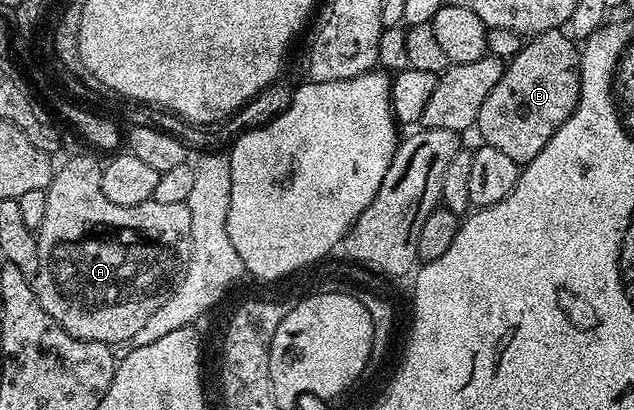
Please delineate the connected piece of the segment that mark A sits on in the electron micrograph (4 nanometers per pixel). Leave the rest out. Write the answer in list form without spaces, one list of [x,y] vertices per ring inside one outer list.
[[[71,157],[60,169],[58,166],[54,170],[51,185],[46,189],[45,219],[37,231],[39,270],[33,278],[33,284],[41,307],[45,307],[45,311],[49,311],[49,315],[53,315],[55,322],[66,333],[82,341],[96,341],[102,345],[118,347],[122,341],[123,344],[131,342],[133,335],[137,335],[137,330],[146,323],[149,315],[153,315],[153,311],[157,311],[157,307],[161,307],[161,303],[165,303],[165,299],[169,299],[169,295],[179,286],[179,280],[185,275],[191,254],[191,224],[187,203],[157,203],[150,200],[145,203],[137,203],[133,207],[121,207],[121,203],[109,203],[109,199],[105,199],[105,191],[101,191],[102,174],[103,165],[95,157]]]

